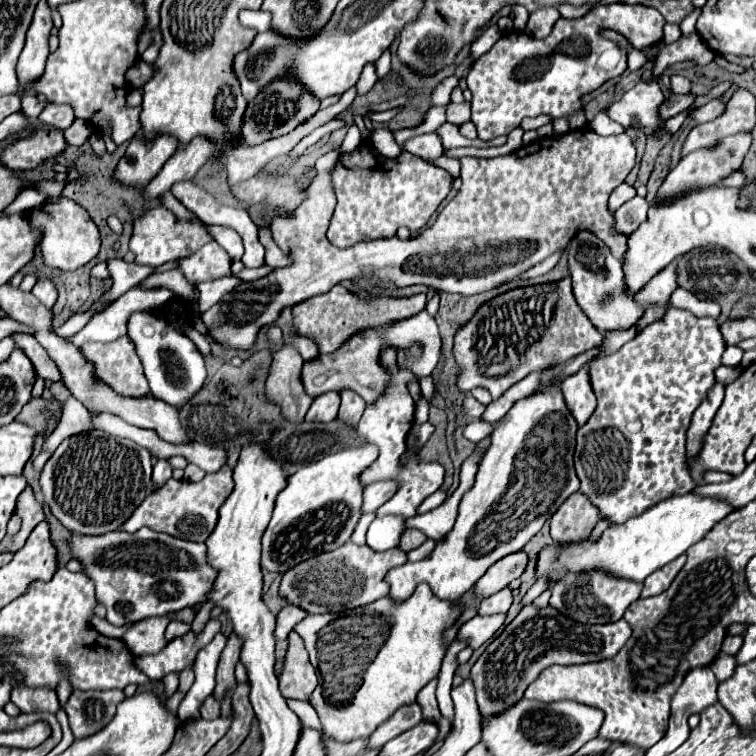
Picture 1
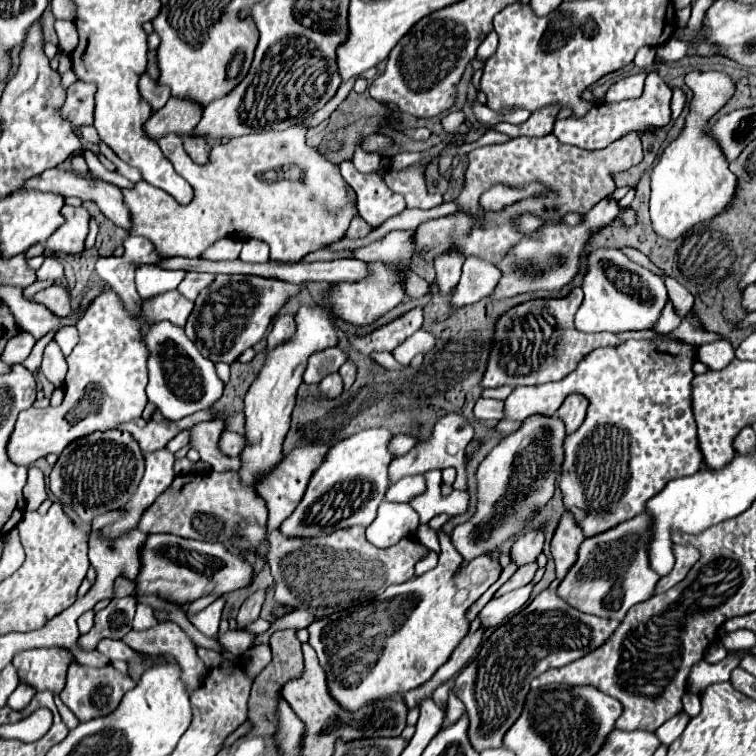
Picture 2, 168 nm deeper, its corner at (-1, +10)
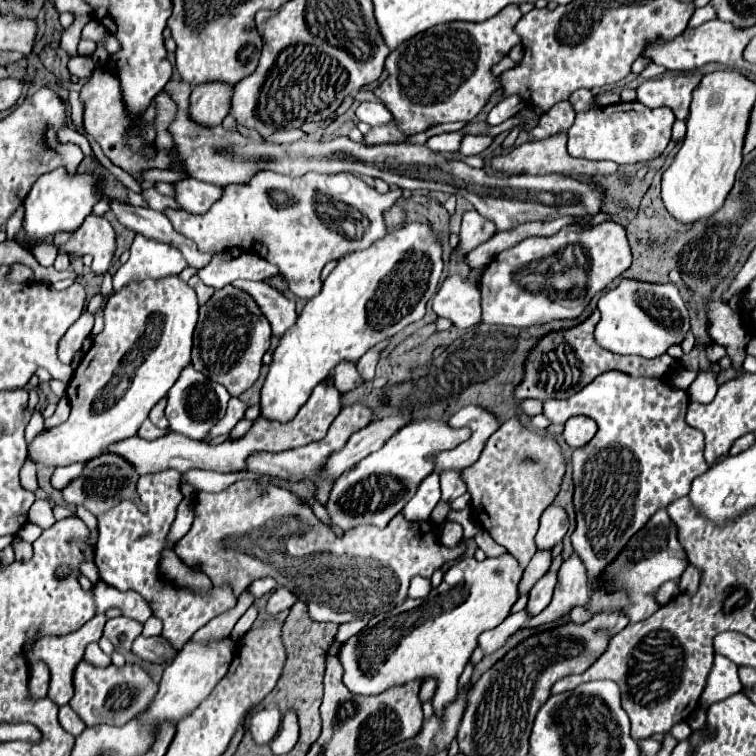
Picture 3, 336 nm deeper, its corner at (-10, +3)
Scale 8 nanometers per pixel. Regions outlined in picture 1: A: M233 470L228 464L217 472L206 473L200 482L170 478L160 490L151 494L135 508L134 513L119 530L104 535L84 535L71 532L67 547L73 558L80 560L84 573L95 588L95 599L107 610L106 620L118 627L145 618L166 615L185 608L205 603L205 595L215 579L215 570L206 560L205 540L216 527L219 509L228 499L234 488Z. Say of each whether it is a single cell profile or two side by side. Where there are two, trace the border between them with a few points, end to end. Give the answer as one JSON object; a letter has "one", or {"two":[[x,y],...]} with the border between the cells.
{"A":{"two":[[119,529],[132,532],[140,527],[147,526],[175,537],[204,543]]}}

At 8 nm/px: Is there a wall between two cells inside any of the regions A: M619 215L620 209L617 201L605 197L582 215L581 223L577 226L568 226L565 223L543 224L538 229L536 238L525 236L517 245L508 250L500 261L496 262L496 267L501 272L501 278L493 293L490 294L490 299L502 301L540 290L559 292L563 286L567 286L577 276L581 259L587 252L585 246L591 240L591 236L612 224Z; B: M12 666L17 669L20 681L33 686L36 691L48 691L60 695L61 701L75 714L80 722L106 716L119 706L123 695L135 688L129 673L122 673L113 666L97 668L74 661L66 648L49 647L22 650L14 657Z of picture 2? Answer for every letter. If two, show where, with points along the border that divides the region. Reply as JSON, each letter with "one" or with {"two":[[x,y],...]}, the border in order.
{"A":"one","B":{"two":[[73,661],[67,668],[65,683],[59,692],[60,694]]}}

